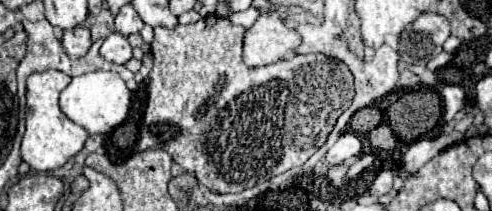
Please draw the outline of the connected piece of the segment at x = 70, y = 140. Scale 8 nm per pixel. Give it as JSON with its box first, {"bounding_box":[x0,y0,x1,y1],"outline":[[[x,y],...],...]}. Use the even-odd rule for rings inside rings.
{"bounding_box":[21,71,89,171],"outline":[[[43,71],[27,79],[27,131],[21,143],[21,157],[35,171],[53,171],[63,167],[87,143],[89,133],[73,123],[59,107],[59,95],[69,85],[71,77],[61,71]]]}

